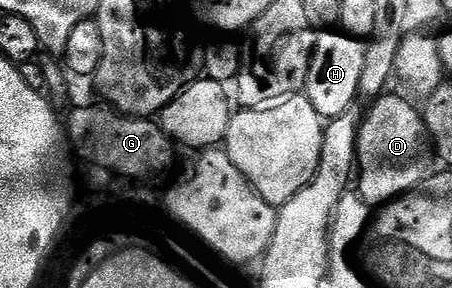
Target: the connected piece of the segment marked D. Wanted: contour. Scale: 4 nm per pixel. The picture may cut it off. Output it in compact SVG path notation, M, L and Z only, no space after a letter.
M385 94L383 97L375 100L375 103L371 106L373 107L365 114L363 123L359 128L359 135L356 141L356 157L358 160L358 181L360 177L360 187L358 187L358 193L363 197L364 202L369 205L375 205L375 203L380 203L379 205L387 205L392 202L393 199L399 199L402 195L407 195L410 191L415 191L421 183L424 182L426 176L429 174L428 171L428 147L430 151L430 143L426 138L426 128L424 126L424 120L422 118L421 112L419 110L415 111L406 100L400 99L399 94Z

